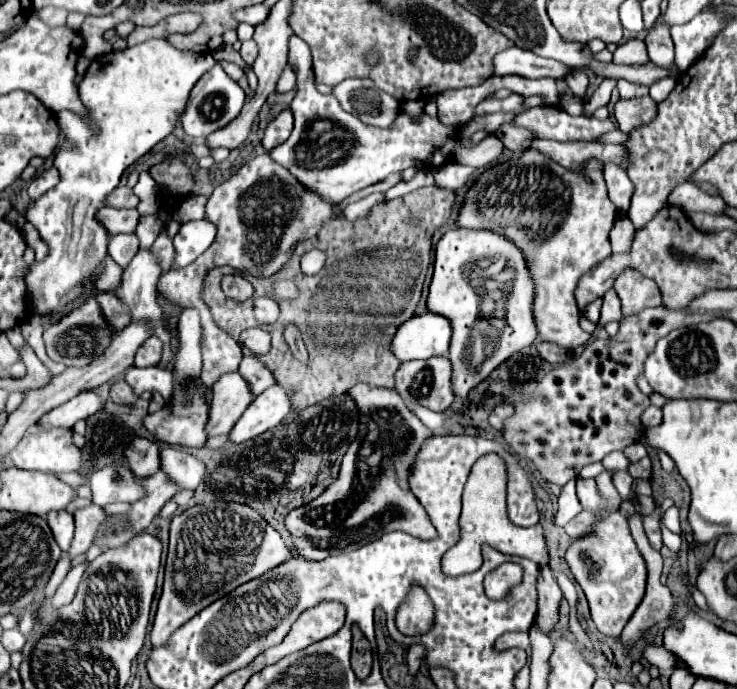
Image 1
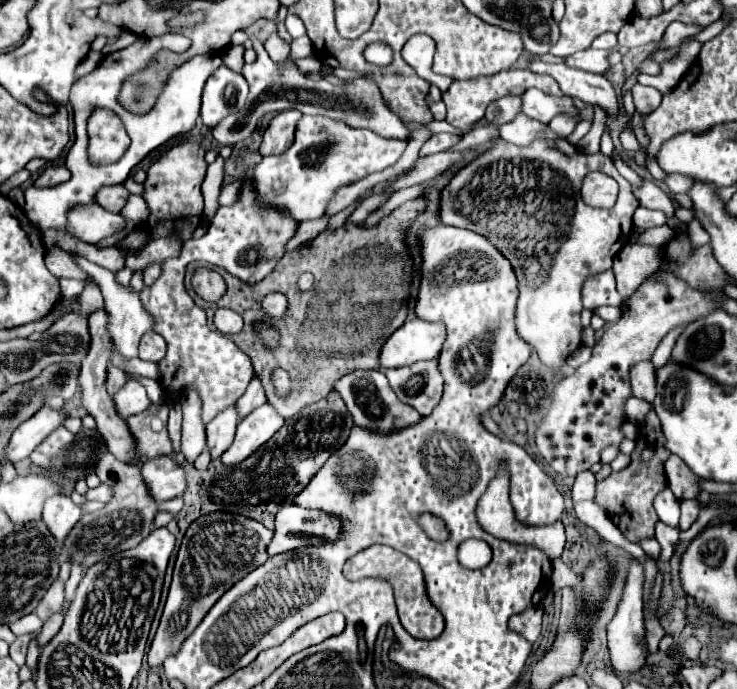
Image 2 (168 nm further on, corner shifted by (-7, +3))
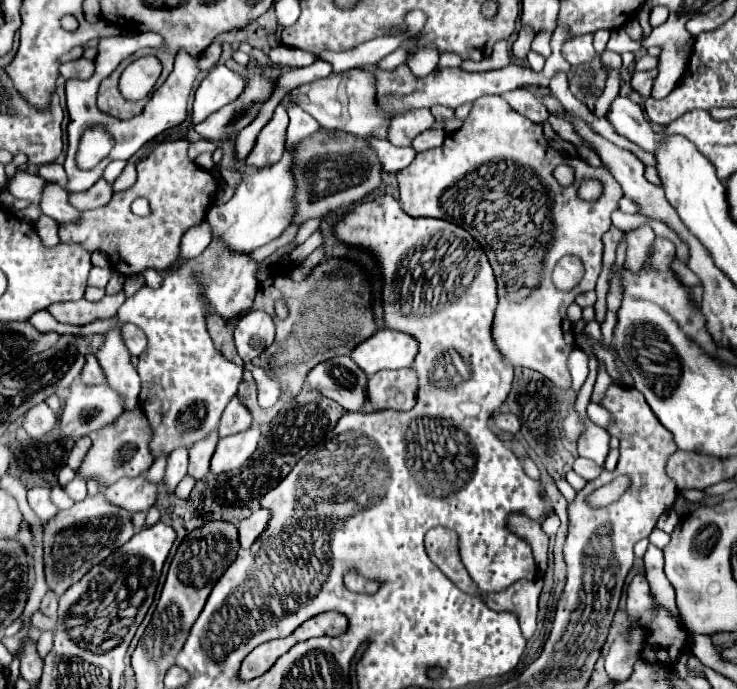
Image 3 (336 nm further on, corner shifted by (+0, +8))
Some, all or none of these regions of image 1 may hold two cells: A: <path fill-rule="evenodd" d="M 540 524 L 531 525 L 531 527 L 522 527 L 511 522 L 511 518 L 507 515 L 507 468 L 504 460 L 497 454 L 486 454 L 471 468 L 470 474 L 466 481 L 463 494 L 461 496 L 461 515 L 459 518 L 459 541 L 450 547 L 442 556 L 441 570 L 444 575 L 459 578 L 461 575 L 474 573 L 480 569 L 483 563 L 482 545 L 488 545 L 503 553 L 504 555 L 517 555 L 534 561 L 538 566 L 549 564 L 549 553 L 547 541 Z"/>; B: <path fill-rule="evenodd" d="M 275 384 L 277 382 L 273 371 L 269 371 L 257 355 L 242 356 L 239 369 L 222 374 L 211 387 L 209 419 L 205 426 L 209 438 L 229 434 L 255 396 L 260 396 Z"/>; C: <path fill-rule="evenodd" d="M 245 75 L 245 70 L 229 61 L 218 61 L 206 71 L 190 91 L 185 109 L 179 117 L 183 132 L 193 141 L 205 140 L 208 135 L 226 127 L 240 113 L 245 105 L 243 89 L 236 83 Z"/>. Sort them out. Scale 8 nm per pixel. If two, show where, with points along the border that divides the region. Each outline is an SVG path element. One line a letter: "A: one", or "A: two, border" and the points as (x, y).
A: one
B: two, border (236, 370), (241, 374), (255, 395)
C: two, border (220, 61), (219, 64), (223, 70), (236, 81)

